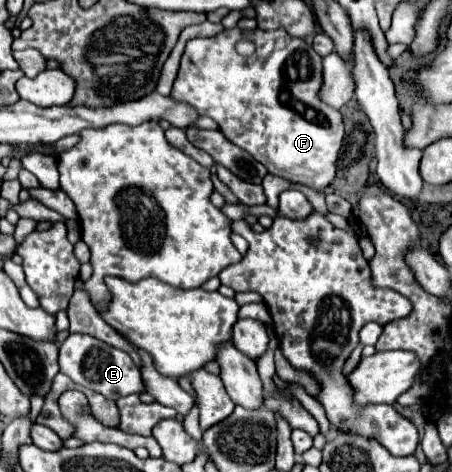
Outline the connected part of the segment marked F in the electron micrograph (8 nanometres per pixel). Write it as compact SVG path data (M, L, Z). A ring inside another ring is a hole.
M240 28L222 30L212 38L194 38L186 44L186 50L180 60L178 78L172 88L172 98L192 104L200 116L210 116L218 122L220 132L236 146L250 152L258 162L266 166L270 174L286 178L290 182L300 182L312 188L326 188L336 176L336 160L342 148L344 124L342 114L330 106L324 106L318 98L322 86L322 58L300 38L288 36L284 30L266 32L252 30L244 32ZM240 40L254 42L256 50L250 56L244 56L236 50ZM312 108L314 118L306 116L306 110Z

